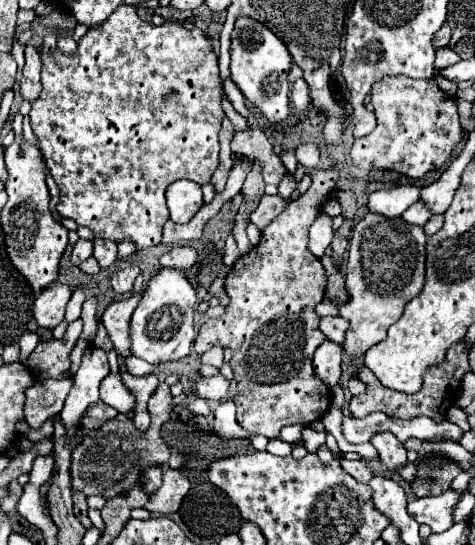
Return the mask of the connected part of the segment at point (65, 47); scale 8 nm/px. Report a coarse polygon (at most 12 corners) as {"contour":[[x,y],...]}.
{"contour":[[59,36],[57,48],[67,56],[77,52],[77,44],[69,36]]}

